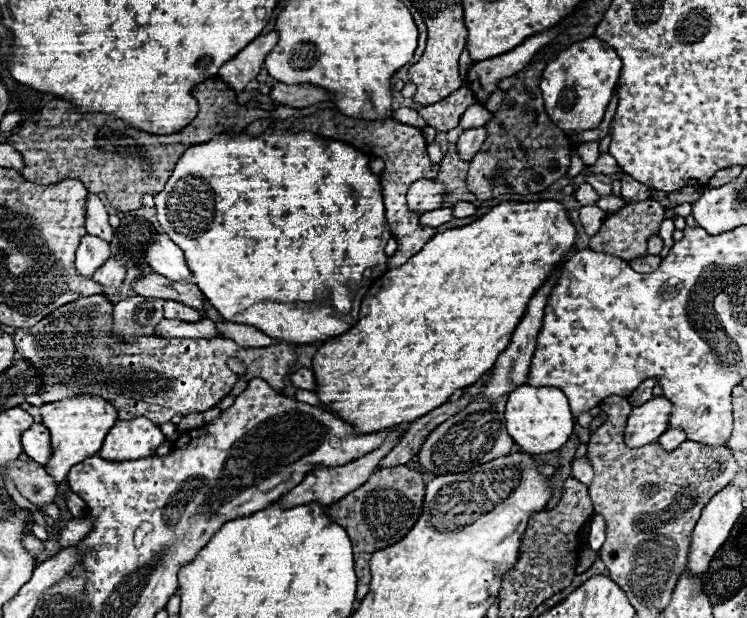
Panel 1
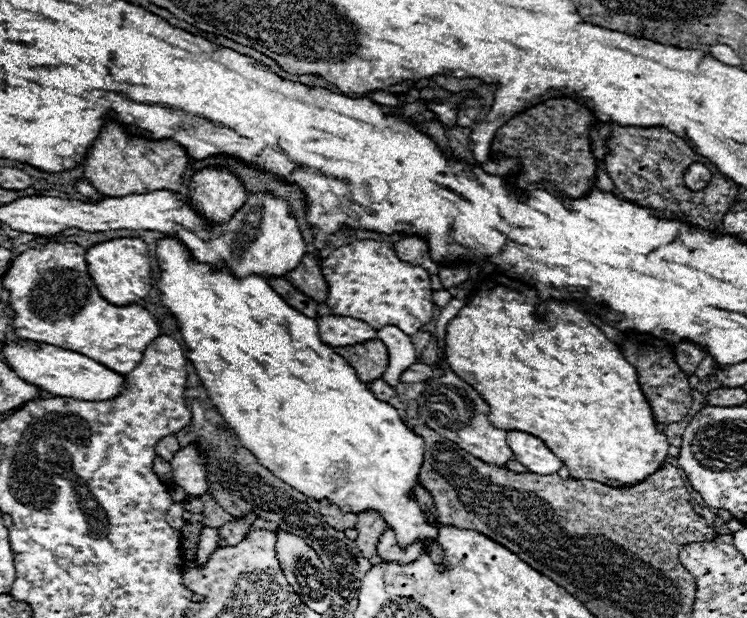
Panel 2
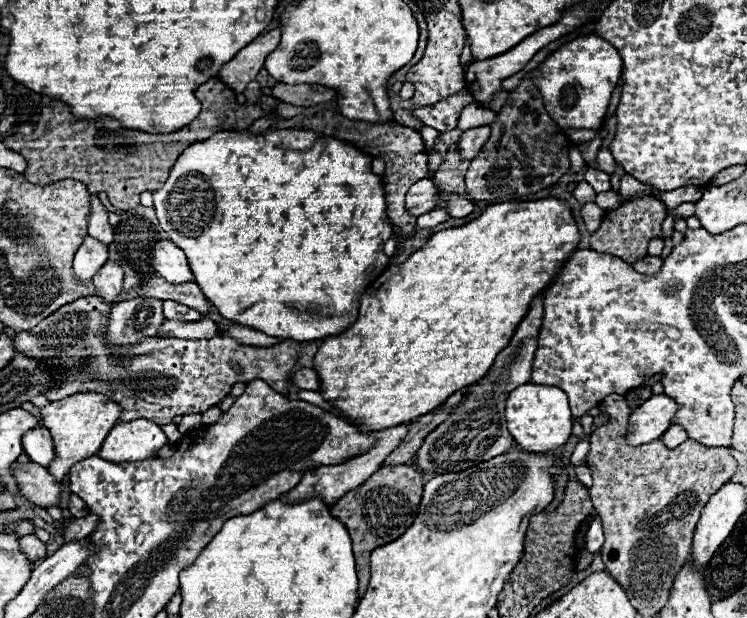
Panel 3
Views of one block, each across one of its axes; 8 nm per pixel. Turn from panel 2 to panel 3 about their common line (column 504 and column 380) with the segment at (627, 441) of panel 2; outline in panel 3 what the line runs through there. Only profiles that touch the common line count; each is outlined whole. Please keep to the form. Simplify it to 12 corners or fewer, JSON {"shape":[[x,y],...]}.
{"shape":[[564,200],[436,232],[314,356],[358,432],[478,382],[580,242]]}

